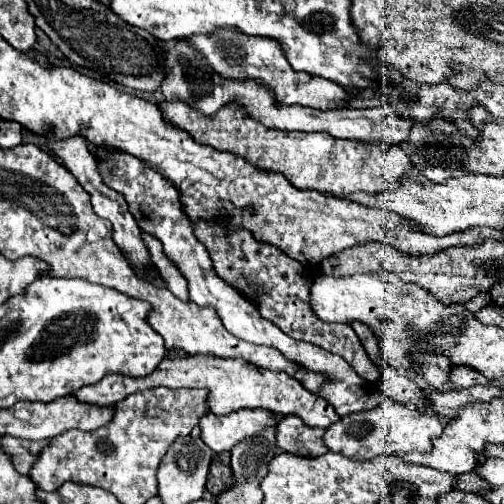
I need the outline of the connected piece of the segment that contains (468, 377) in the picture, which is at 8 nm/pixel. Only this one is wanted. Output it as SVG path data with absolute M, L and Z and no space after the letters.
M454 367L448 381L454 389L466 389L472 385L488 385L490 383L484 375L478 375L474 369L468 369L468 367Z

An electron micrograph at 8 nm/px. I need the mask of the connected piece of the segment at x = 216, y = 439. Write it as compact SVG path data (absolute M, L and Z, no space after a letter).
M248 409L248 411L234 411L228 415L212 415L206 413L200 419L202 441L214 451L230 451L234 443L256 435L262 427L275 425L274 414L264 409Z

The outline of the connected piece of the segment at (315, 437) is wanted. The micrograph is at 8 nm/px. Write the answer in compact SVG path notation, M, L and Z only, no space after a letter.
M286 415L278 425L278 447L300 457L324 455L328 453L328 447L322 443L324 431L322 427L308 427L296 415Z

